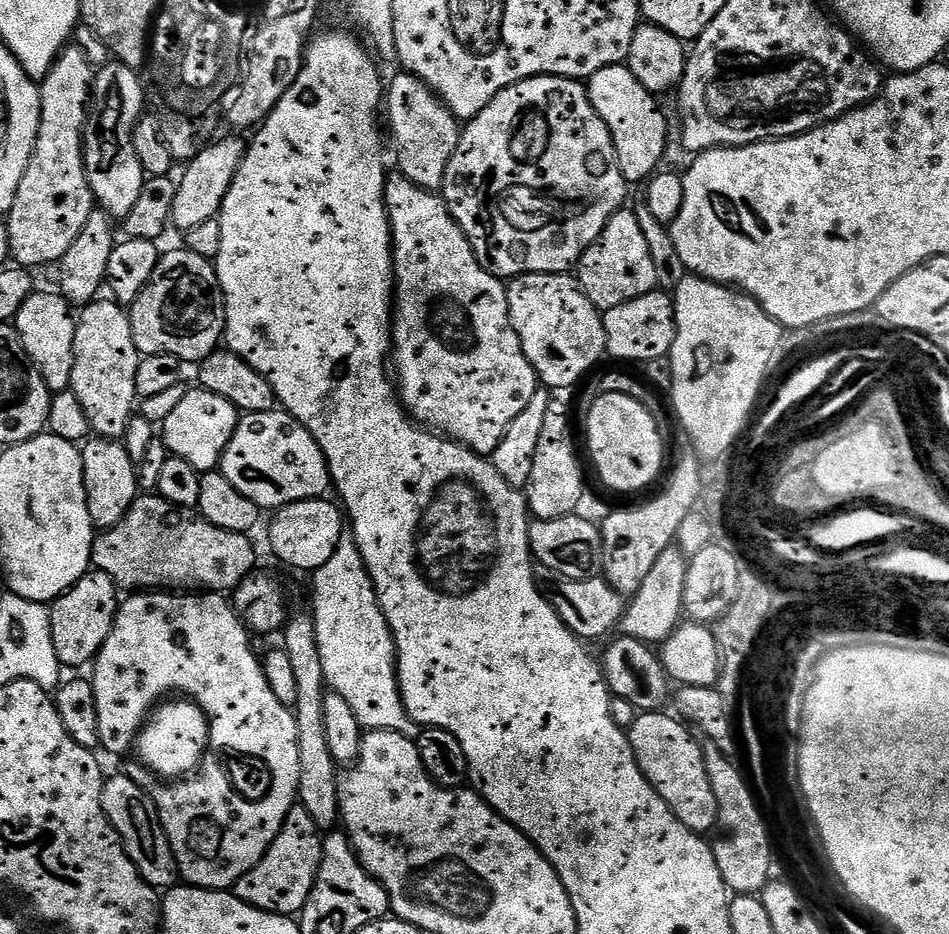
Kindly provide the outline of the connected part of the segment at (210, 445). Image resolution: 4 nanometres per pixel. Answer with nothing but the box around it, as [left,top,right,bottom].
[162,386,238,474]

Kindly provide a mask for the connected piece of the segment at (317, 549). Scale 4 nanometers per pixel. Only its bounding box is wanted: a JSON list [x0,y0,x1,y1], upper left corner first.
[268,498,346,574]

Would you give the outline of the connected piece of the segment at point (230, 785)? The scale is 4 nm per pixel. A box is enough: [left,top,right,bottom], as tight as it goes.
[90,590,298,890]

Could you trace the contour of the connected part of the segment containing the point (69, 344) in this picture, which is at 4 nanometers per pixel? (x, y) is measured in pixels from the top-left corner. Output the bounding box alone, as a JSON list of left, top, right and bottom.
[14,291,77,394]

